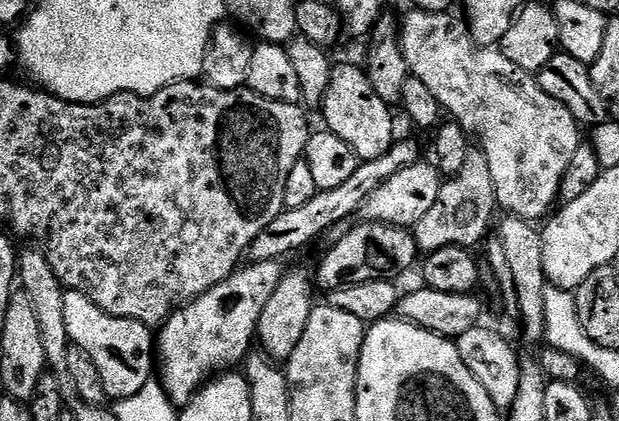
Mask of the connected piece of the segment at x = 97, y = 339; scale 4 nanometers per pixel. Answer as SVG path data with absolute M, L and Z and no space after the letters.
M65 291L62 298L64 317L66 318L66 334L75 347L81 348L94 362L98 374L102 378L104 395L109 401L125 400L154 376L154 332L151 327L130 318L118 318L106 314L86 294Z

